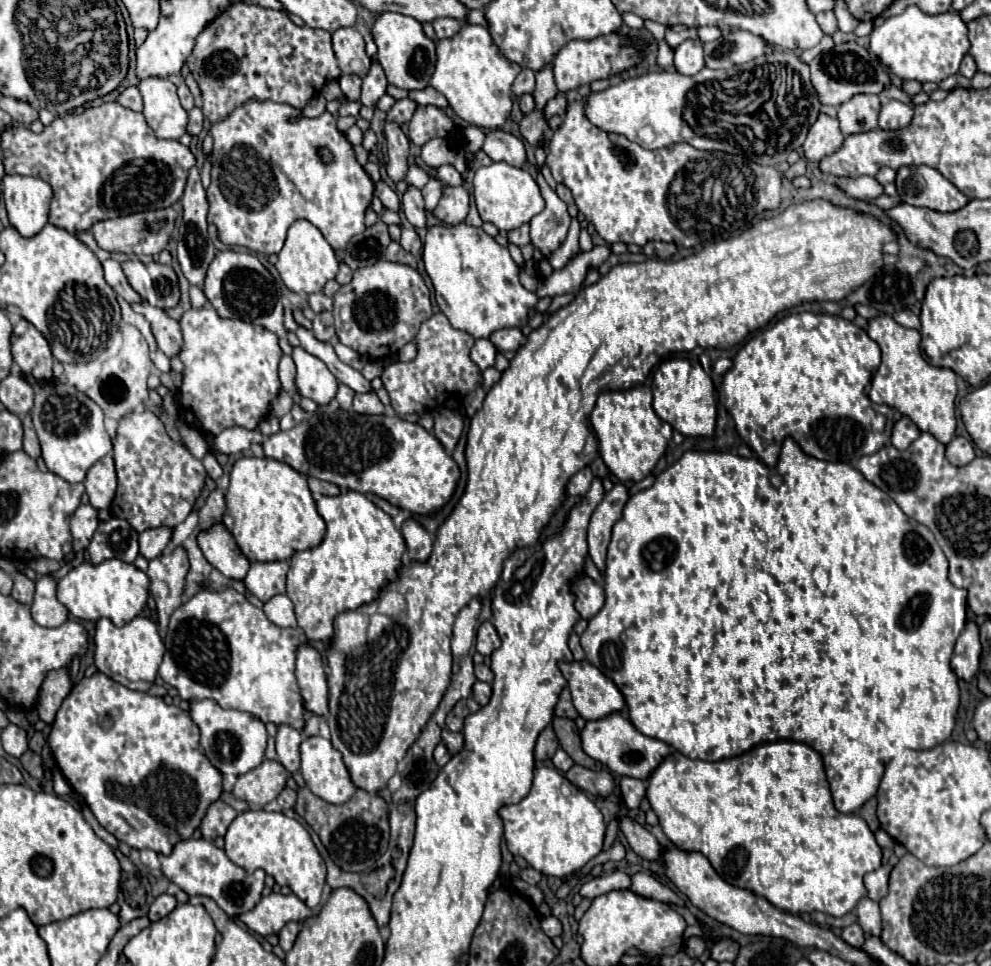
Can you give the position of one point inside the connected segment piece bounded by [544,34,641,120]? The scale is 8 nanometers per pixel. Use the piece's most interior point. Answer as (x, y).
(579, 62)

